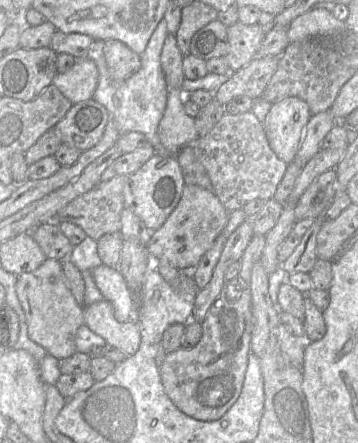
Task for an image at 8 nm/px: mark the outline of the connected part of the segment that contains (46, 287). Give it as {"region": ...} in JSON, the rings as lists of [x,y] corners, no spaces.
{"region":[[[47,258],[34,271],[17,275],[16,293],[30,340],[58,360],[77,352],[74,339],[78,328],[84,324],[83,306],[72,295],[60,260]]]}

